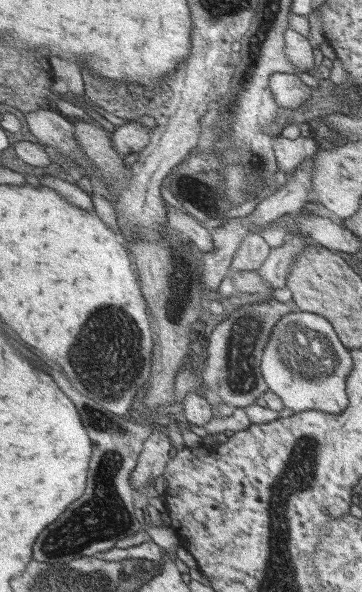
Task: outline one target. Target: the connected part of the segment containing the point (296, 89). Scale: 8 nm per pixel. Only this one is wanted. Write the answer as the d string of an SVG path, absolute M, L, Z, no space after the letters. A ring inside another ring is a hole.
M275 73L270 76L270 92L277 104L283 108L303 106L313 90L299 76L287 73Z

